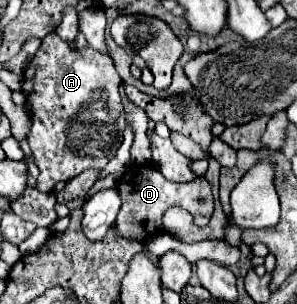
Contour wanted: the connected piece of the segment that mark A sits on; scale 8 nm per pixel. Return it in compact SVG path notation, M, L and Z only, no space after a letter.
M55 32L41 42L37 54L23 72L23 88L21 88L33 122L29 134L29 146L35 156L35 164L39 168L37 188L41 192L53 192L57 182L61 180L67 182L87 168L101 170L115 156L117 148L123 142L123 130L125 130L125 110L119 94L119 84L121 76L111 56L95 50L91 44L87 44L85 48L73 48L67 46Z

